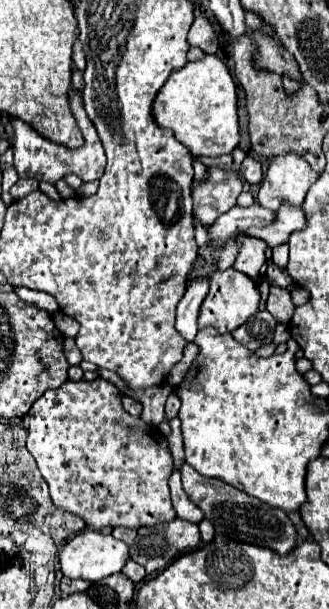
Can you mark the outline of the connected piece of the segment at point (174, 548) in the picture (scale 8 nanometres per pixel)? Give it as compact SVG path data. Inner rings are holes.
M175 518L173 522L163 522L159 526L143 526L139 530L129 530L129 528L113 528L113 538L123 540L129 546L129 556L131 560L135 560L137 564L141 564L147 574L163 570L167 564L171 564L183 550L193 550L199 546L201 536L199 536L199 528L193 522Z

